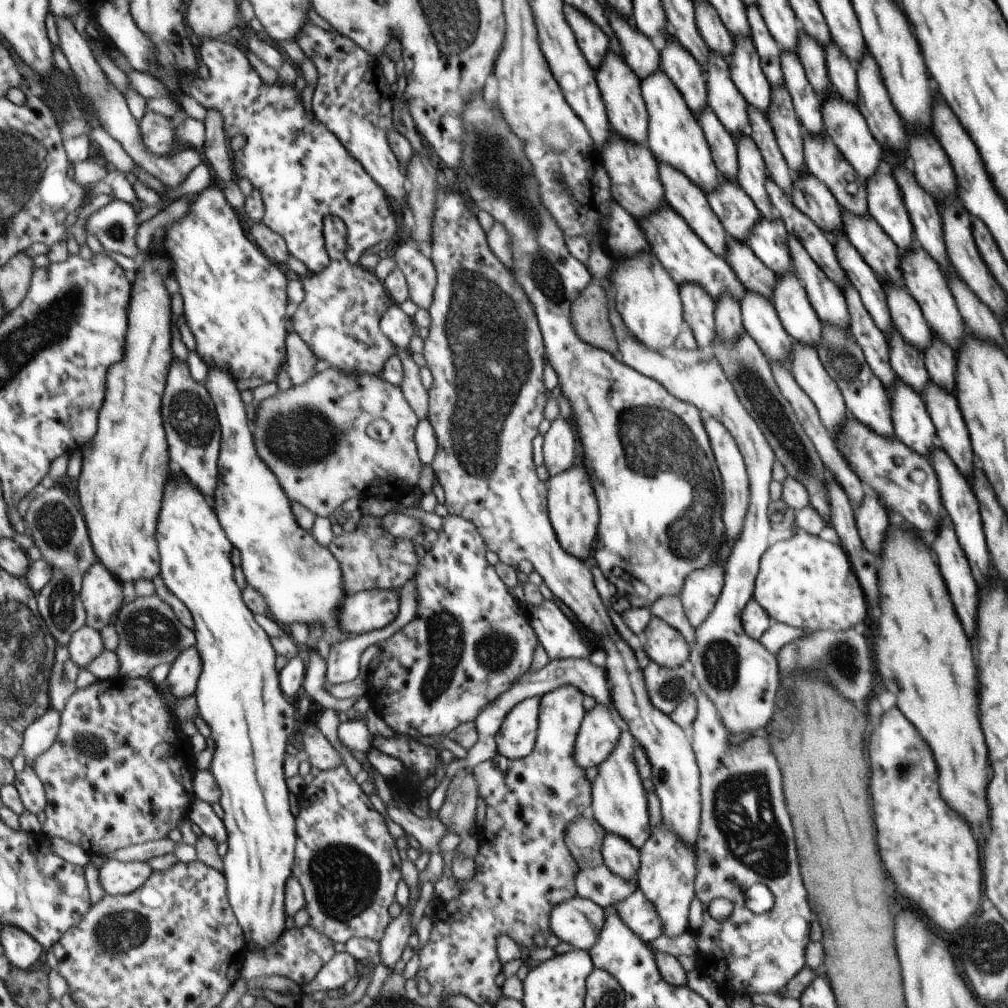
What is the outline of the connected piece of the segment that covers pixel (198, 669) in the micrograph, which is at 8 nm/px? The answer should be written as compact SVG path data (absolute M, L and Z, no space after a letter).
M193 646L184 650L172 664L167 682L178 699L195 694L199 678L203 674L203 660L199 650Z

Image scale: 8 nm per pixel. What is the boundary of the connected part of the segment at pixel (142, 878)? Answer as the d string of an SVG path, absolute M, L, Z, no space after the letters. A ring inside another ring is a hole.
M109 859L101 866L103 888L109 895L128 895L142 887L155 872L145 861Z

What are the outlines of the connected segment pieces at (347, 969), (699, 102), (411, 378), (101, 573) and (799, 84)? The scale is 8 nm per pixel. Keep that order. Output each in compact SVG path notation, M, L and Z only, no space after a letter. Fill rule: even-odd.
M347 951L337 953L311 982L311 990L337 990L343 988L357 972L355 957Z
M673 35L667 37L660 54L660 69L672 80L691 112L697 116L706 102L706 81L702 77L701 65Z
M405 349L395 352L402 364L402 377L399 384L402 395L418 415L418 420L425 419L428 411L428 394L418 379L419 367L411 359L411 353Z
M103 561L87 571L82 597L88 612L88 625L102 631L123 608L123 583Z
M780 51L783 84L790 94L792 105L807 133L825 133L820 115L820 101L806 79L798 56L793 51Z

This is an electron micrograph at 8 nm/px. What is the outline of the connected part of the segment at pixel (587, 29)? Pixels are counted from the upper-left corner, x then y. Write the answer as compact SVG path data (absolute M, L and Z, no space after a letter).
M567 4L567 16L571 16L571 28L575 28L574 36L579 36L579 44L583 44L583 52L587 52L587 60L598 68L603 55L609 50L606 34L585 13L576 11Z

